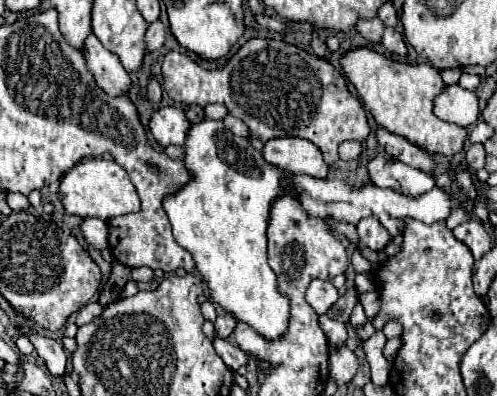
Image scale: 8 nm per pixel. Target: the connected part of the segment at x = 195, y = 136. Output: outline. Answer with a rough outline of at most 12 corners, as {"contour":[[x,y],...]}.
{"contour":[[203,111],[191,181],[163,199],[211,297],[267,339],[289,301],[267,265],[269,213],[393,235],[465,197],[289,173]]}

